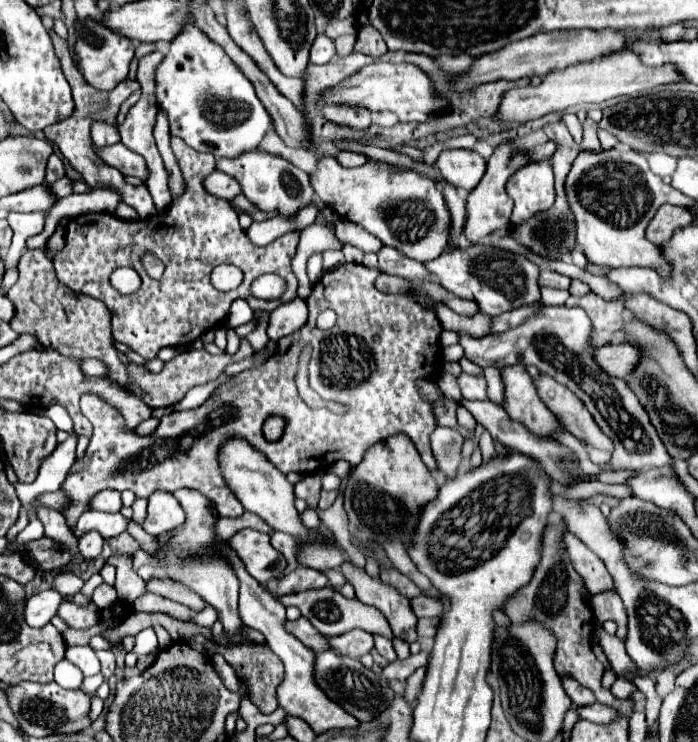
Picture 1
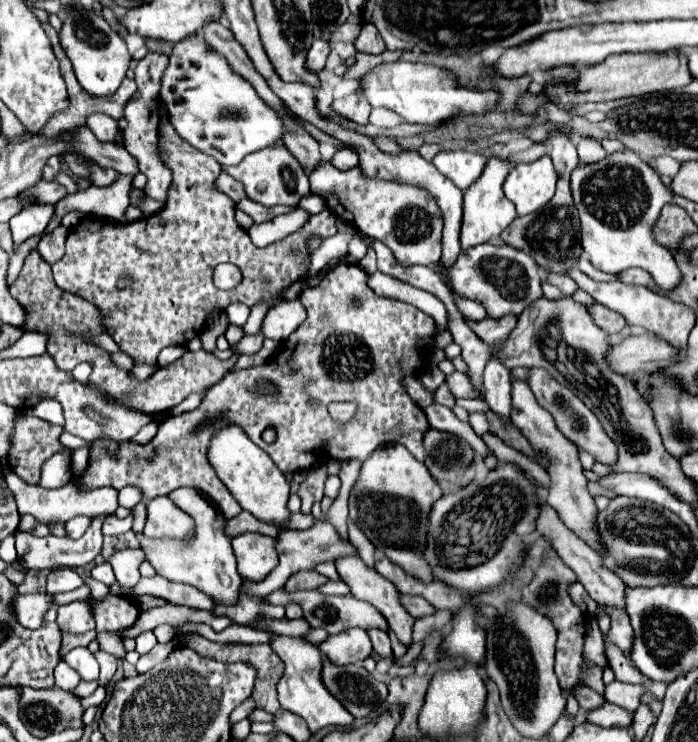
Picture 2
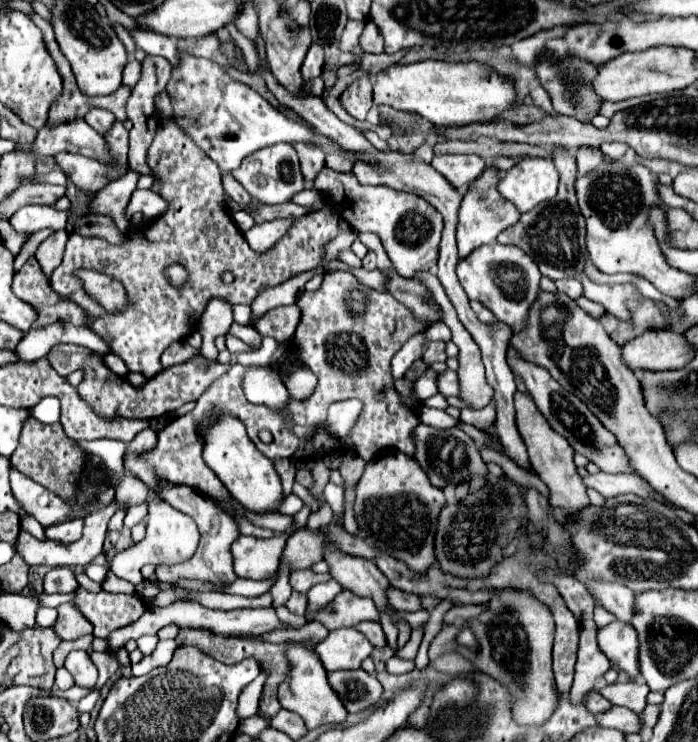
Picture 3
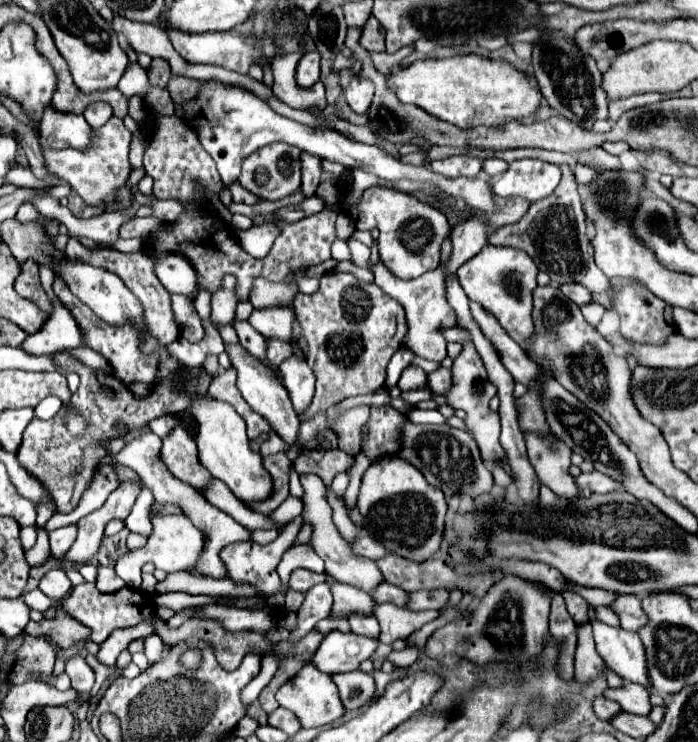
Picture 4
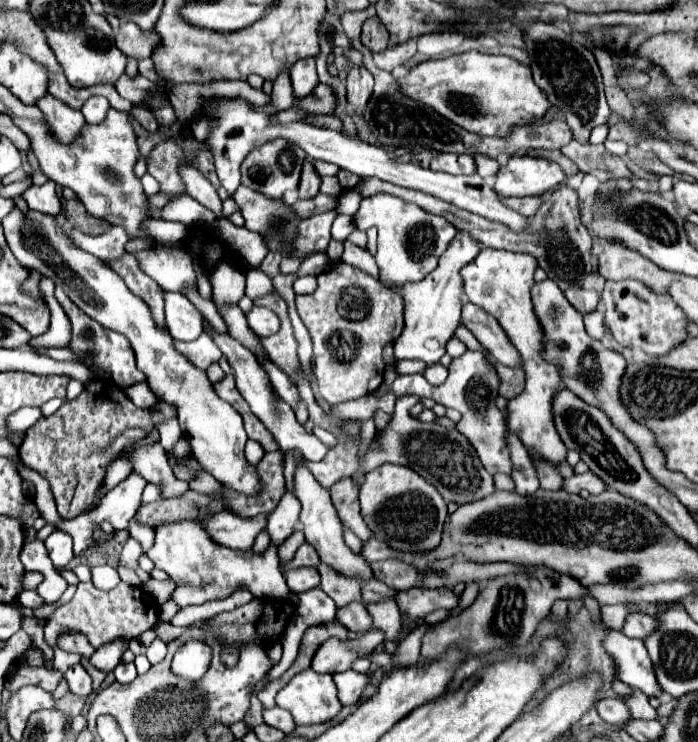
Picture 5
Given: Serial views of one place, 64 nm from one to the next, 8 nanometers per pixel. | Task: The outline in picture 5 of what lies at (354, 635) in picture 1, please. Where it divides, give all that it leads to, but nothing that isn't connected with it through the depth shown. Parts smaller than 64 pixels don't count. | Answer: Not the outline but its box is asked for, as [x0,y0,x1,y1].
[312,630,384,674]

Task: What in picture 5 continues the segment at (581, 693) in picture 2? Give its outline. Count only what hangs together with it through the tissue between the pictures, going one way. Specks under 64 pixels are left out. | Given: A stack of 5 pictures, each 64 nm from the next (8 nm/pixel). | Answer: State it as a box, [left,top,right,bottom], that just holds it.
[596,696,630,726]

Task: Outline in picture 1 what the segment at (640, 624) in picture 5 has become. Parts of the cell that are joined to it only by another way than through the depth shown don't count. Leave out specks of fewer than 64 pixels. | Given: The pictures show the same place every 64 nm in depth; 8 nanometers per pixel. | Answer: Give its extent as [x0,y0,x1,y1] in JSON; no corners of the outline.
[564,532,614,594]

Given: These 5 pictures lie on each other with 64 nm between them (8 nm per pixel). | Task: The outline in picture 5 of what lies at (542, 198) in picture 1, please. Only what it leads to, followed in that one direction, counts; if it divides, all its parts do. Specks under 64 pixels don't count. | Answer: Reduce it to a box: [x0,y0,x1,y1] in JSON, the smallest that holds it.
[494,156,564,196]

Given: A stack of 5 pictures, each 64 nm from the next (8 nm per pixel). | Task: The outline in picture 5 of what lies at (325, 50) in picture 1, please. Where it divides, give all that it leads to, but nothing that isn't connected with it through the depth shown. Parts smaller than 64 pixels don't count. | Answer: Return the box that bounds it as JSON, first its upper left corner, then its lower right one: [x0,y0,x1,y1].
[290,60,318,96]

